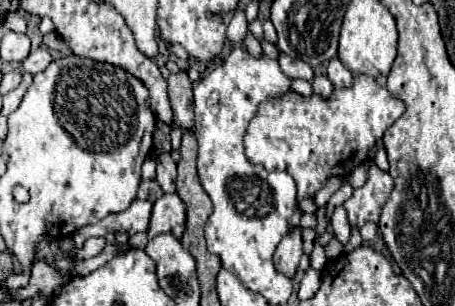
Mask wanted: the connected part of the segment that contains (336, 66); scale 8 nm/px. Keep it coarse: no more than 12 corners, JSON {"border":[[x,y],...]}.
{"border":[[333,57],[327,77],[333,87],[349,87],[353,73]]}

